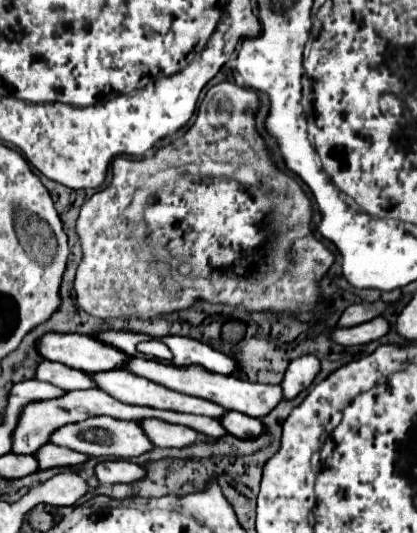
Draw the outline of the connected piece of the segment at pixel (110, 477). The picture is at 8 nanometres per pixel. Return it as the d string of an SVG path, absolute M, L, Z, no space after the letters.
M106 460L96 464L94 474L102 484L116 484L116 482L140 480L144 478L146 470L130 460Z

